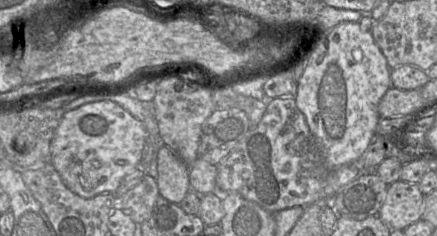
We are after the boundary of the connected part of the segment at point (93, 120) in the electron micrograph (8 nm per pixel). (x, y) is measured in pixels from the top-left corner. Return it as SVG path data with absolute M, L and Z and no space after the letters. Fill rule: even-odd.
M111 100L89 102L63 114L51 140L50 162L71 191L83 198L92 198L101 193L115 192L126 175L141 168L146 139L143 122L119 104Z

